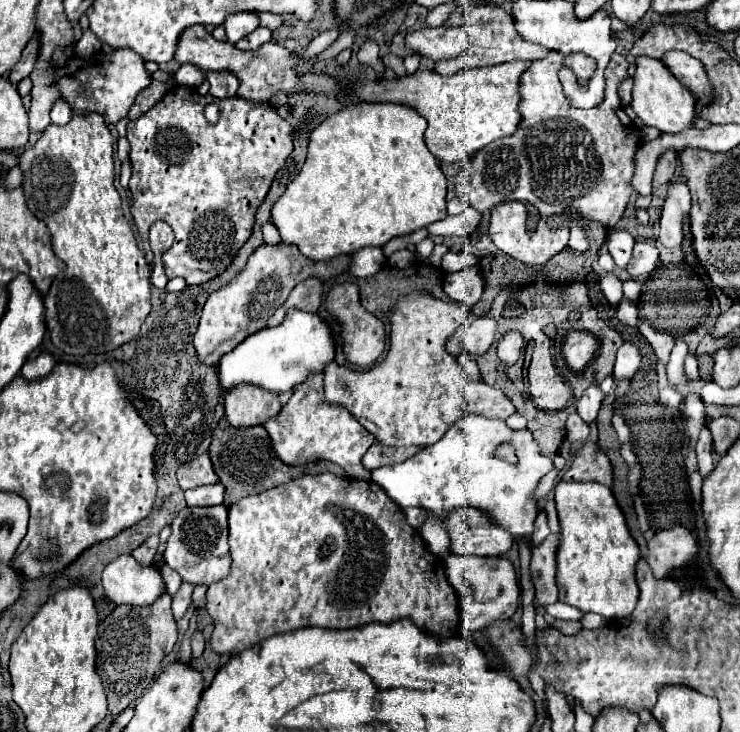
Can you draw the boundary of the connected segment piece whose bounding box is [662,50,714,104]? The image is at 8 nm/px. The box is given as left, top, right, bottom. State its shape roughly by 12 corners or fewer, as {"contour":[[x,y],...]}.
{"contour":[[682,50],[662,56],[664,66],[704,104],[712,88],[702,62]]}

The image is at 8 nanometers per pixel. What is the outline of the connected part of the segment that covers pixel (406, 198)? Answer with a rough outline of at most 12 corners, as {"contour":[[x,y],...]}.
{"contour":[[348,104],[272,208],[310,260],[446,218],[410,106]]}

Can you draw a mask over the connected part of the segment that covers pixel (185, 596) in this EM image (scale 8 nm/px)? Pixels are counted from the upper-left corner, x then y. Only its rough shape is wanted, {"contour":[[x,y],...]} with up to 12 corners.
{"contour":[[182,582],[172,596],[172,612],[180,620],[190,606],[194,584]]}

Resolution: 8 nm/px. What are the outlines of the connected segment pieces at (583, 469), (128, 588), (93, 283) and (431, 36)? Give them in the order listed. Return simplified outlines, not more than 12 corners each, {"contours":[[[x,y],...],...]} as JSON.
{"contours":[[[586,442],[564,470],[566,482],[612,486],[606,454]],[[132,554],[112,560],[102,584],[114,604],[152,606],[160,572]],[[102,116],[22,152],[28,208],[66,270],[50,340],[106,354],[148,318]],[[424,28],[406,46],[432,60],[466,52],[462,28]]]}

